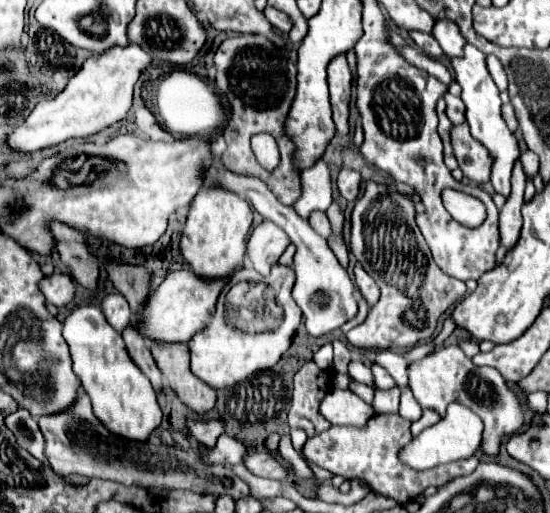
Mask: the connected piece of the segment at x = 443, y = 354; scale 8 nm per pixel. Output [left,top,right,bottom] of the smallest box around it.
[409,345,525,455]

